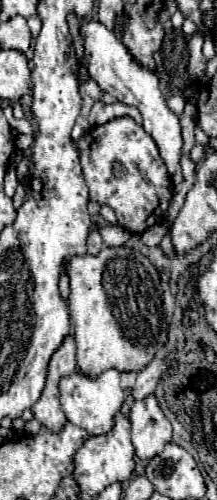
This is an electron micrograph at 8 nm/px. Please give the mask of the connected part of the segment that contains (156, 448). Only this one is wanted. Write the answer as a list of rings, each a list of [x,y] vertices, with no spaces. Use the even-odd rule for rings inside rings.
[[[154,394],[136,400],[130,408],[132,444],[142,460],[150,460],[162,452],[164,444],[172,440],[172,426],[164,416]]]

